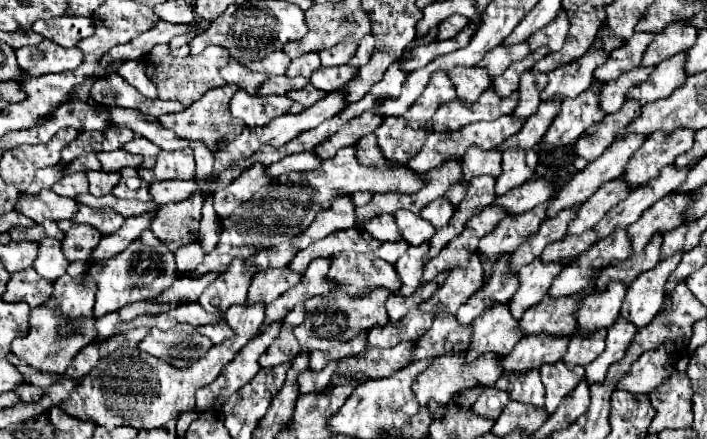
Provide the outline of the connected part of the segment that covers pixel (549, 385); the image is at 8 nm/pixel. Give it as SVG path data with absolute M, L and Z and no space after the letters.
M562 361L554 365L546 365L540 369L540 379L546 387L546 411L552 415L558 409L558 403L574 391L574 387L584 379L584 369L576 367L574 371L566 369Z

